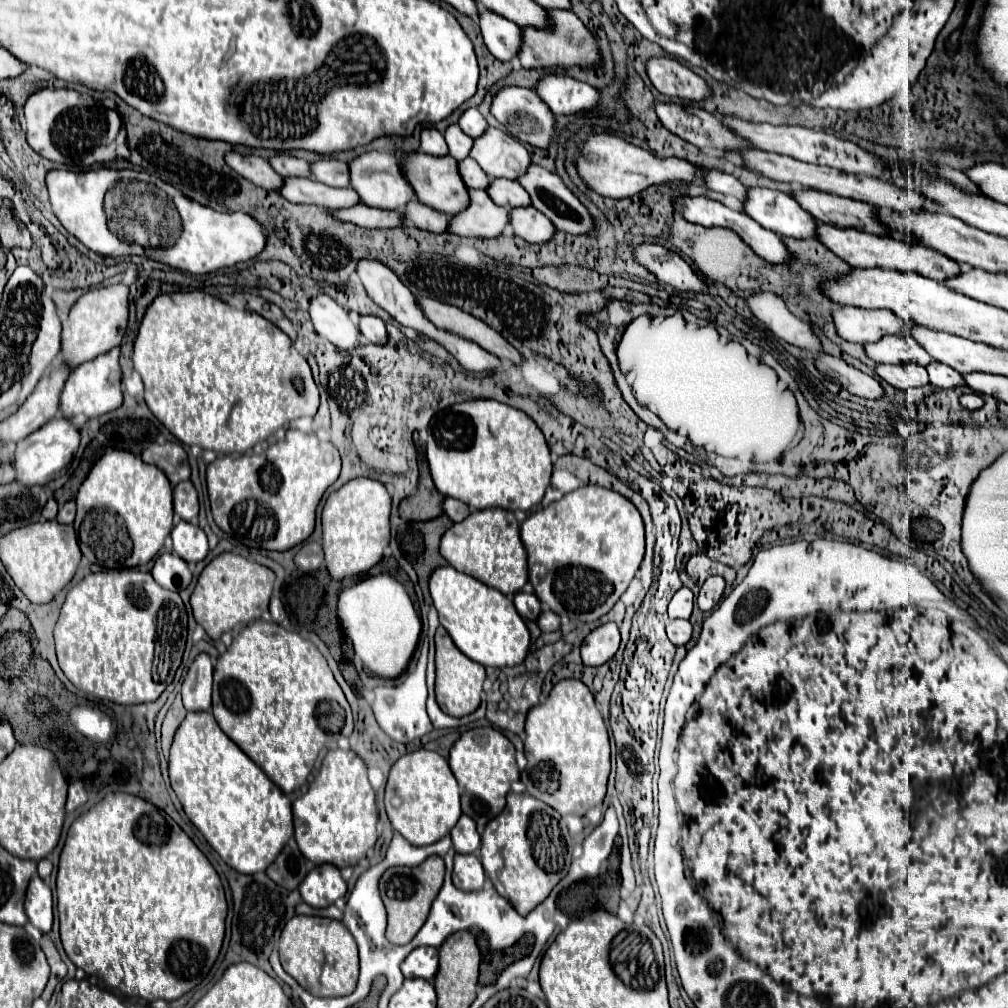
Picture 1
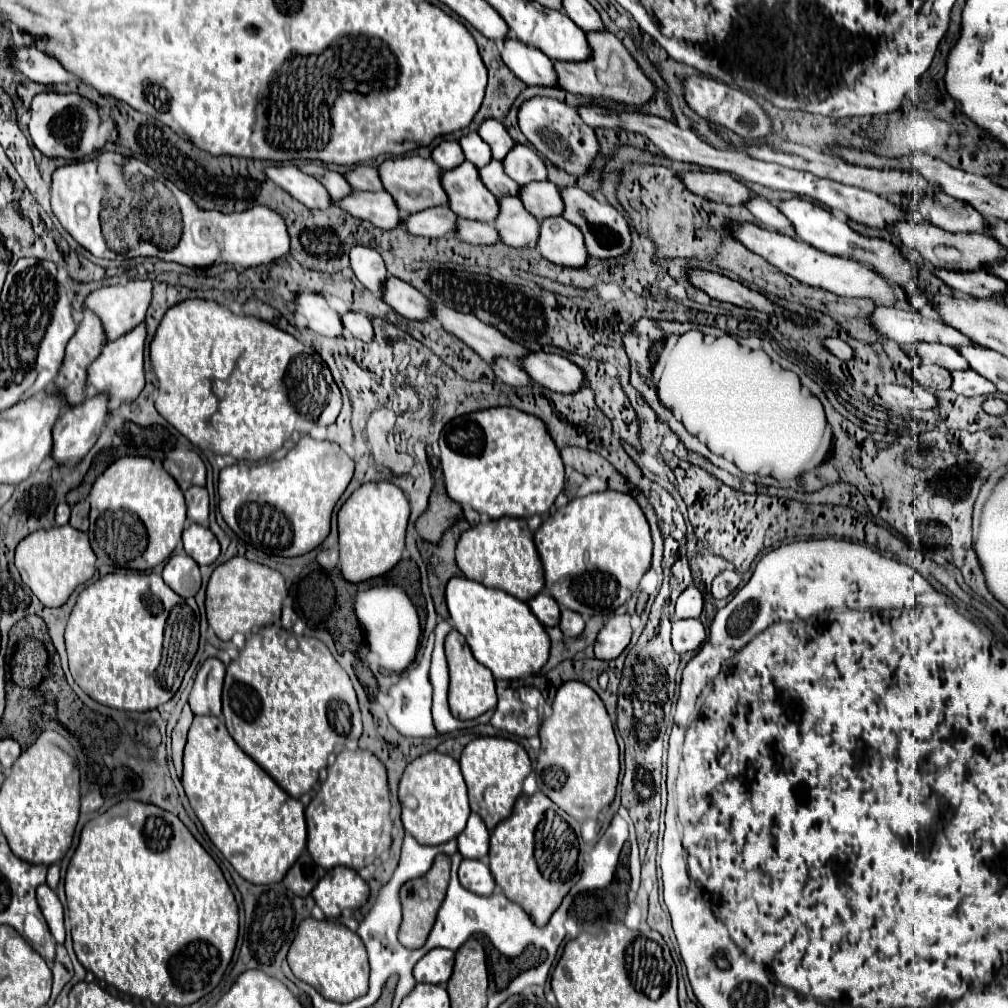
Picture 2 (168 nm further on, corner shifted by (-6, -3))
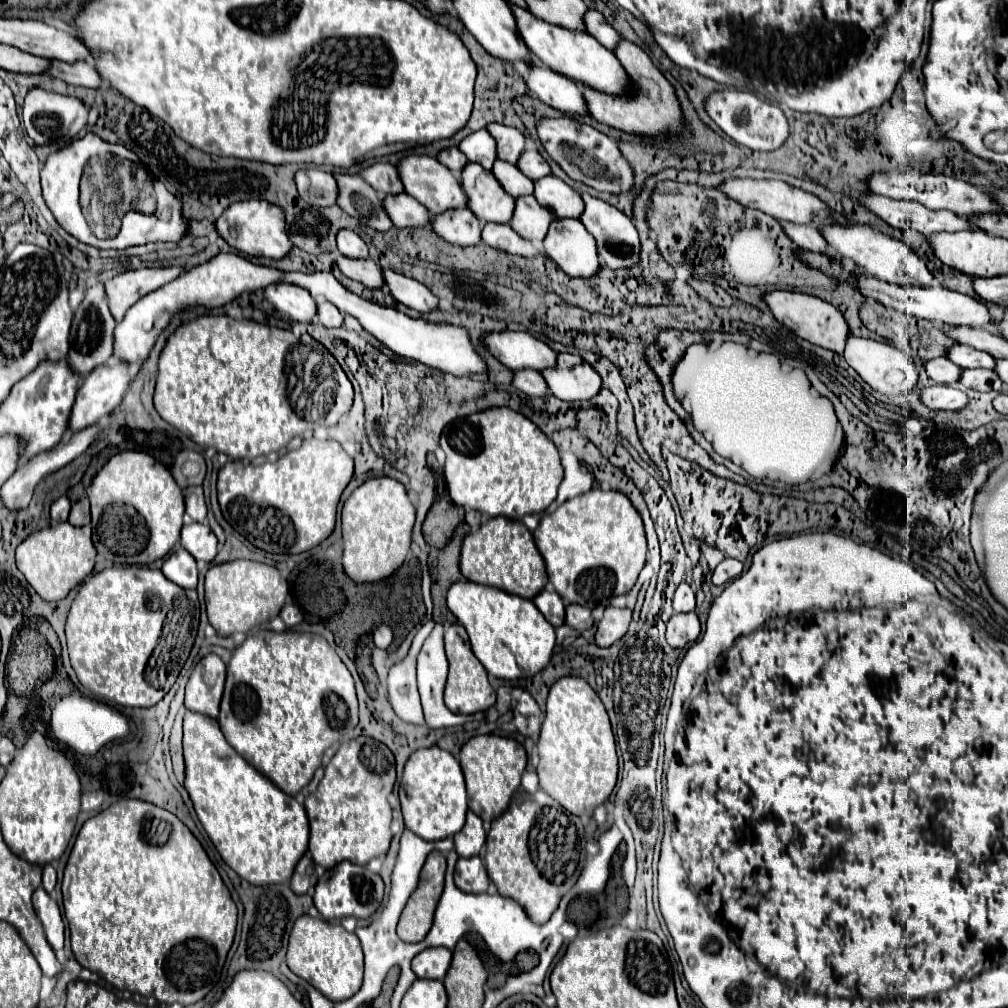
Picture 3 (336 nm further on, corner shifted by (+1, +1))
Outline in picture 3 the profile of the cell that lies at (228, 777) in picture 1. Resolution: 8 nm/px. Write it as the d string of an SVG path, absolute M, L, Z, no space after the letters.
M186 711L184 715L184 759L186 759L186 789L194 803L196 815L204 825L208 837L216 845L218 853L242 879L252 885L264 883L288 883L296 863L308 849L308 815L292 795L286 795L270 779L260 775L248 765L224 739L218 721L200 713Z

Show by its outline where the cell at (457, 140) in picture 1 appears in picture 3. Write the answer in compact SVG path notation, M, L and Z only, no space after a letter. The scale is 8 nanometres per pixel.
M480 129L472 135L468 135L460 143L460 151L468 157L468 161L480 163L484 169L492 169L492 163L498 159L496 157L496 141L486 129Z

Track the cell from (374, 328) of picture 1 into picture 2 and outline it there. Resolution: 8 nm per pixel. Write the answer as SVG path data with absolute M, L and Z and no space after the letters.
M347 313L347 315L343 315L343 325L353 337L357 337L357 339L361 339L365 343L373 341L373 323L371 323L371 319L367 315Z

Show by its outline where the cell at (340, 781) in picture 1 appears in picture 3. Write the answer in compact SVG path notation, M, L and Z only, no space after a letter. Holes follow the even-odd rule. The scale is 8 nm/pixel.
M366 735L342 743L324 769L316 793L304 801L310 819L310 853L314 863L332 869L340 861L366 865L370 859L386 855L392 841L392 809L388 795L396 783L392 751ZM362 753L362 759L360 759Z

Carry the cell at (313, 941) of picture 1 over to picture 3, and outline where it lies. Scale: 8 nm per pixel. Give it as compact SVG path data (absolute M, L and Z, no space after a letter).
M302 915L296 919L288 943L286 963L298 977L306 979L332 1001L344 1001L356 995L356 991L362 987L364 959L358 937L354 933L348 933L342 925L332 925L322 917Z

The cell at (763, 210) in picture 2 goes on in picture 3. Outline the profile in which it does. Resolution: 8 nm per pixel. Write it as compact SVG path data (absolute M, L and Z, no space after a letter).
M782 223L786 235L800 247L812 253L824 253L826 255L826 239L814 225L794 225L794 223Z

